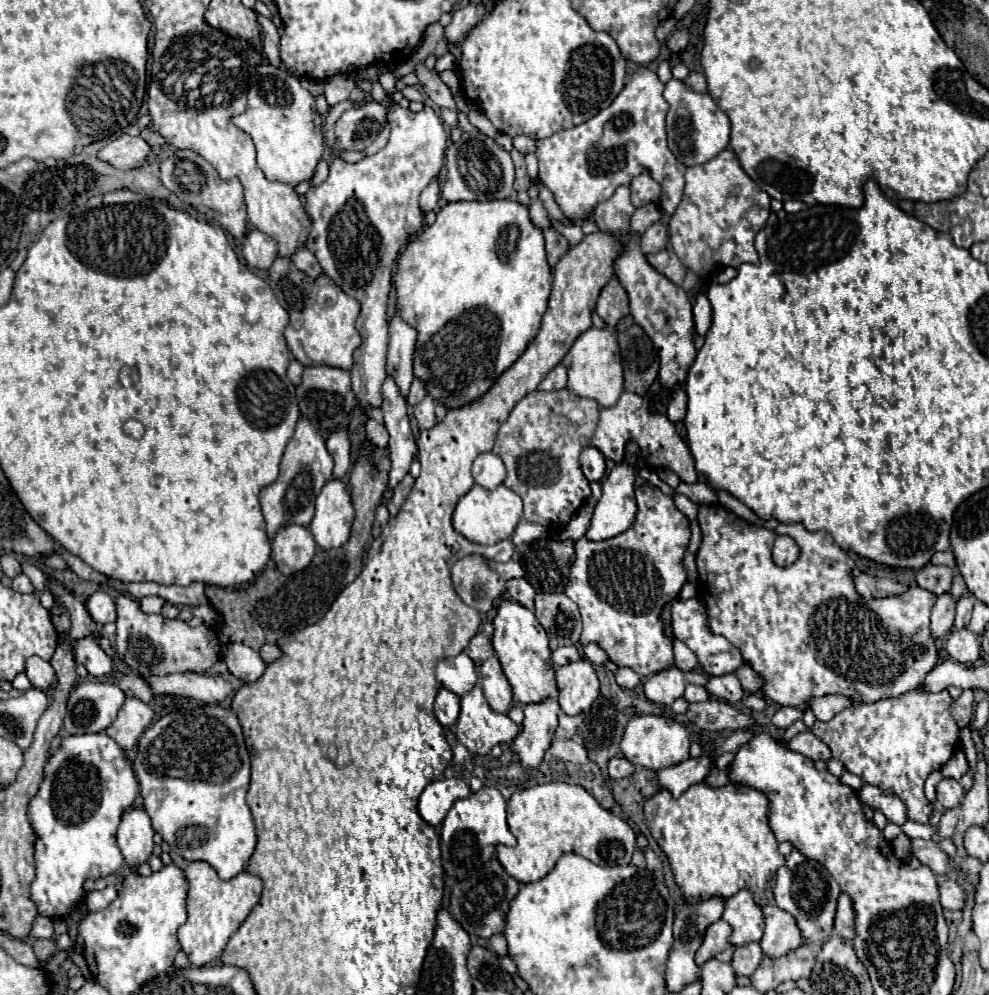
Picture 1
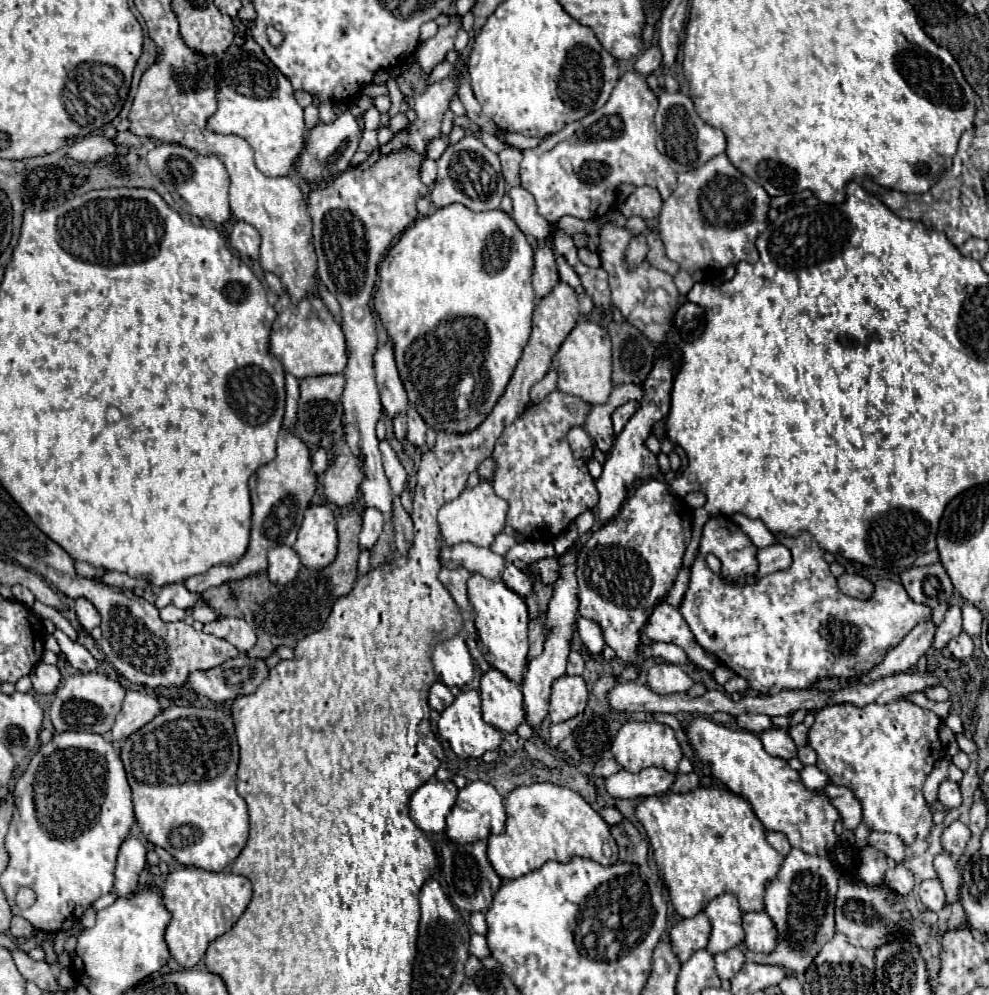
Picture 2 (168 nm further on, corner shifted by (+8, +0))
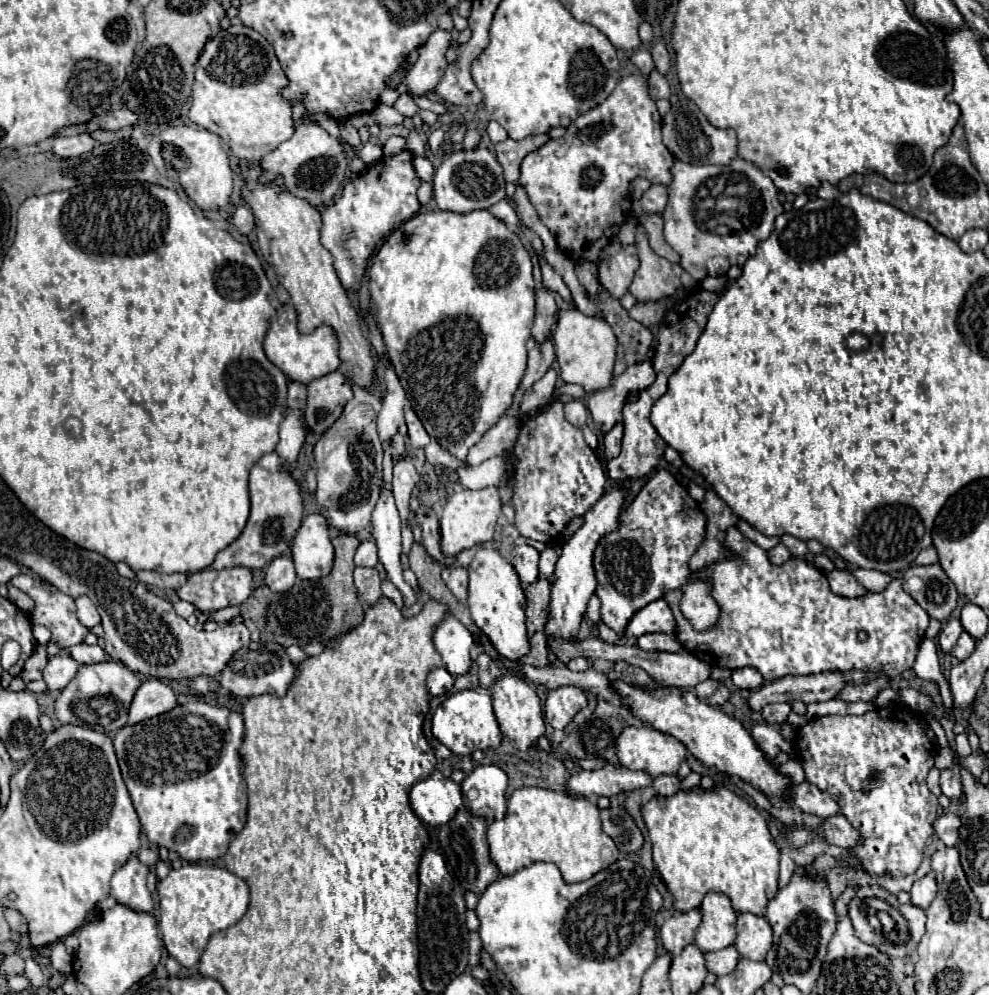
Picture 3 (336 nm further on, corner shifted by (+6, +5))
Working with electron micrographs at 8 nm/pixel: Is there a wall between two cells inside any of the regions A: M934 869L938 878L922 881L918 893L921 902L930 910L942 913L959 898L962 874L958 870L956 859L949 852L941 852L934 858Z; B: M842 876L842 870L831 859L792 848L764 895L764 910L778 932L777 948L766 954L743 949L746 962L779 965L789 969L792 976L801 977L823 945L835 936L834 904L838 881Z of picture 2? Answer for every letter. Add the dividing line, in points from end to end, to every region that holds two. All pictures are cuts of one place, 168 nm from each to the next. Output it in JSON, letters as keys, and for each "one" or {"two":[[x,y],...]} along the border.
{"A":{"two":[[937,878],[942,885],[945,905],[947,907]]},"B":"one"}

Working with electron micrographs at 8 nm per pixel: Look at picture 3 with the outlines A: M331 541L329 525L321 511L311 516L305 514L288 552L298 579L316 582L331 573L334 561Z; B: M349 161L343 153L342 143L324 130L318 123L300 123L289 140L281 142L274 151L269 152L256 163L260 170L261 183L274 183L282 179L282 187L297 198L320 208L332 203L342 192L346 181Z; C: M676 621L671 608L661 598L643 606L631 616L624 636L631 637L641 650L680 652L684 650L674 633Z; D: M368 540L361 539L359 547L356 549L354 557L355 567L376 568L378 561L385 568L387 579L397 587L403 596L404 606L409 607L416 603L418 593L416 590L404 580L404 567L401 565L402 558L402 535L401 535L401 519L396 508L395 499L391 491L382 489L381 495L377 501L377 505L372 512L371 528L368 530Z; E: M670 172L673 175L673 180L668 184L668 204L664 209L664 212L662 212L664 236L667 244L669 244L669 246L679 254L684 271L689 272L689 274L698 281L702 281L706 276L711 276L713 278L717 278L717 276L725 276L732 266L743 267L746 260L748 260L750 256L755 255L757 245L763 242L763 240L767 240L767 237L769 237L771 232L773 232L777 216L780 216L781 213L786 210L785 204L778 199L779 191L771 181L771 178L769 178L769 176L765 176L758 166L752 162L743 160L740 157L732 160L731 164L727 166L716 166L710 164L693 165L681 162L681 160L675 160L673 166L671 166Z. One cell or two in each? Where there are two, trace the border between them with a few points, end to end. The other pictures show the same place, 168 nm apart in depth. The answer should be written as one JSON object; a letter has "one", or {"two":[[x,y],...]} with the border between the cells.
{"A":"one","B":"one","C":{"two":[[673,634],[660,631],[647,632],[639,635],[634,641]]},"D":{"two":[[369,536],[374,540],[378,560]]},"E":"one"}

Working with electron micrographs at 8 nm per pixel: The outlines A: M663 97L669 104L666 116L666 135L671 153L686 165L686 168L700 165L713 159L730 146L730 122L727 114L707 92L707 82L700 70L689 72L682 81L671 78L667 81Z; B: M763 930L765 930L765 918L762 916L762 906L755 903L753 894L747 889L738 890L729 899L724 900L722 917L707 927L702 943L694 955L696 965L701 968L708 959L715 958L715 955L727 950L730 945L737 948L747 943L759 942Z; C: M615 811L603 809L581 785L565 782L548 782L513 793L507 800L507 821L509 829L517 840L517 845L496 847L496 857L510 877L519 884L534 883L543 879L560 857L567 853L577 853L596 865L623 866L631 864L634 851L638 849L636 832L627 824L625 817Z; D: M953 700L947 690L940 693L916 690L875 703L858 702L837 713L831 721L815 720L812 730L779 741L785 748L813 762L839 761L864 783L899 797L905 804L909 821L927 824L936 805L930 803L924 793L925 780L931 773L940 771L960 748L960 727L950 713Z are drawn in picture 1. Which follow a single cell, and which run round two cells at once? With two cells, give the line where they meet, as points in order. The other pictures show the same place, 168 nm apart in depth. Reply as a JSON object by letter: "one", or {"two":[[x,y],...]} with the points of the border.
{"A":{"two":[[681,81],[690,89],[707,94]]},"B":{"two":[[720,919],[729,926],[728,942],[730,944]]},"C":"one","D":{"two":[[812,730],[829,749],[832,758]]}}

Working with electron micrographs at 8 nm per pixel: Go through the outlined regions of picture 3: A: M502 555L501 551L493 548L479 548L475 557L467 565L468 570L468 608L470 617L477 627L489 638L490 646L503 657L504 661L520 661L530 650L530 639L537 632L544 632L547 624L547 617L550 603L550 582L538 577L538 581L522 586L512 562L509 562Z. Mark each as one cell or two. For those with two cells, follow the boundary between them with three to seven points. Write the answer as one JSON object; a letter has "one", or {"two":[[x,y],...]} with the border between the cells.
{"A":{"two":[[523,586],[523,593],[525,595],[524,623],[526,635],[529,639]]}}

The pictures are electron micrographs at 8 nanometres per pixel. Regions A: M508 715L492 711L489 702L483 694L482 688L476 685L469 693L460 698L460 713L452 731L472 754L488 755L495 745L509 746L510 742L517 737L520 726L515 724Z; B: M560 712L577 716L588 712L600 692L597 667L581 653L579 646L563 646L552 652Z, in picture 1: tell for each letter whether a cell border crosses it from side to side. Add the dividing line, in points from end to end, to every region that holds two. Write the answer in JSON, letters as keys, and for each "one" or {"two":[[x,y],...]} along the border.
{"A":"one","B":{"two":[[583,658],[569,663],[555,667]]}}

